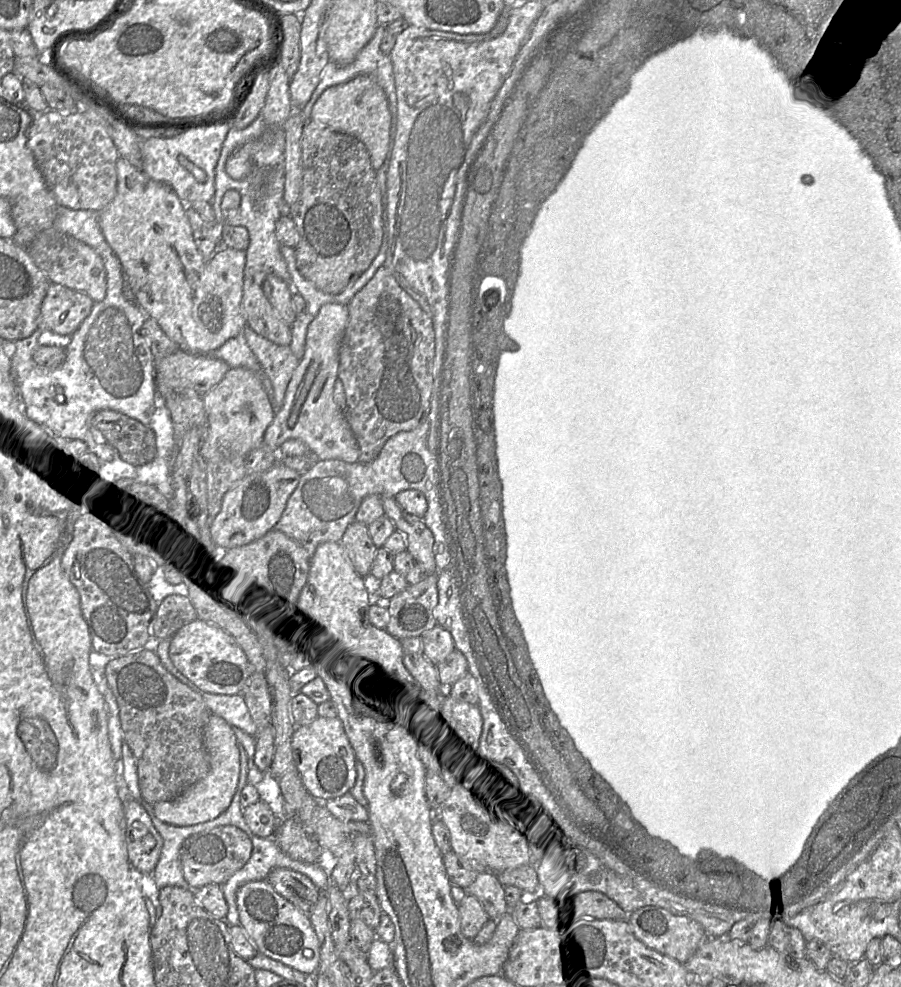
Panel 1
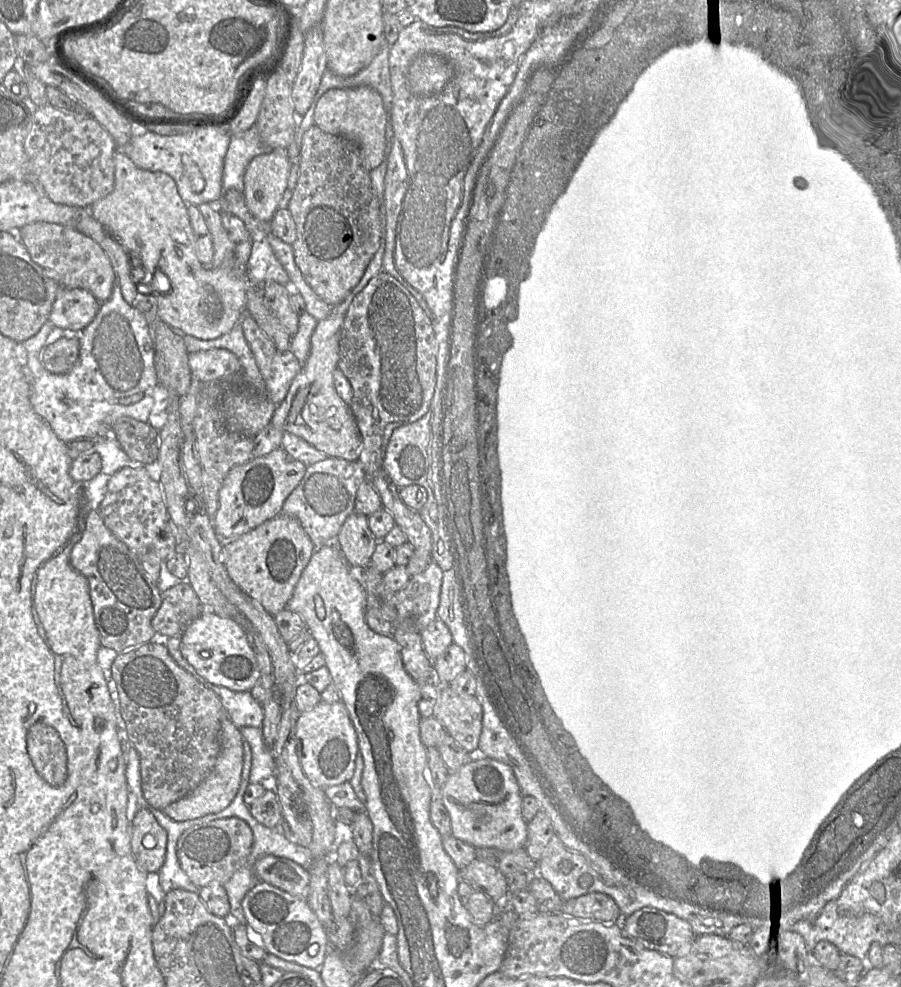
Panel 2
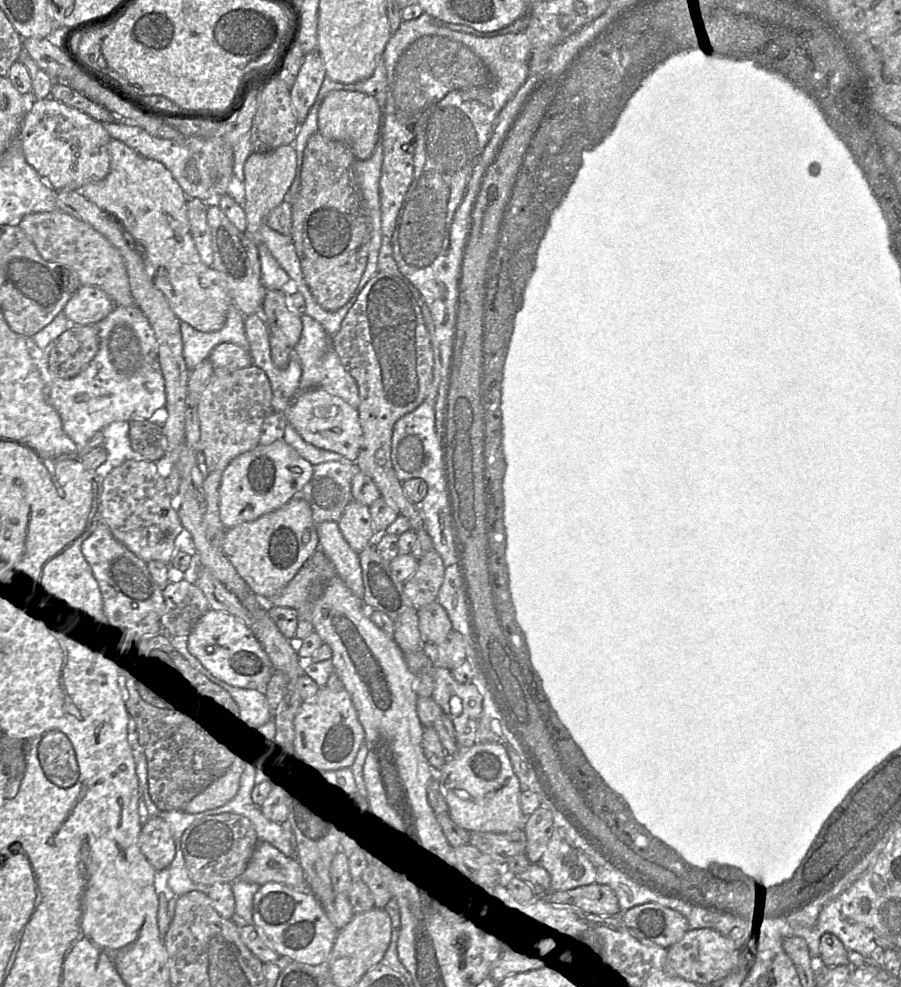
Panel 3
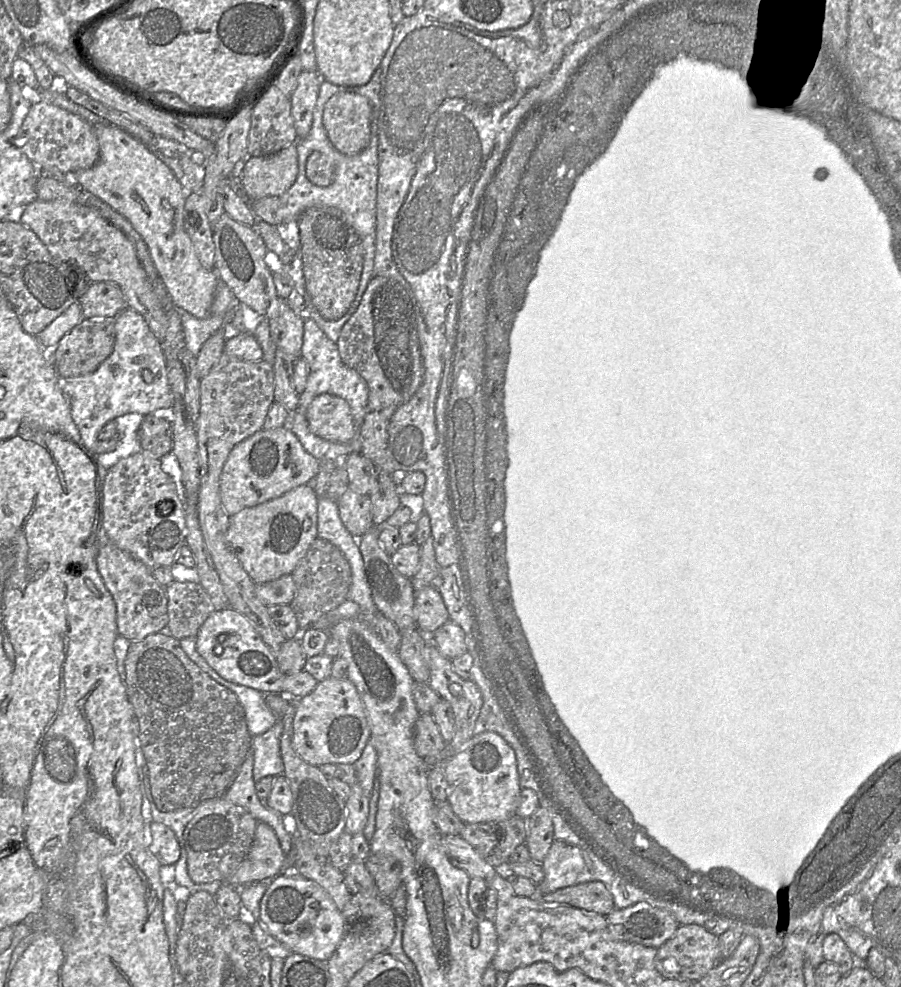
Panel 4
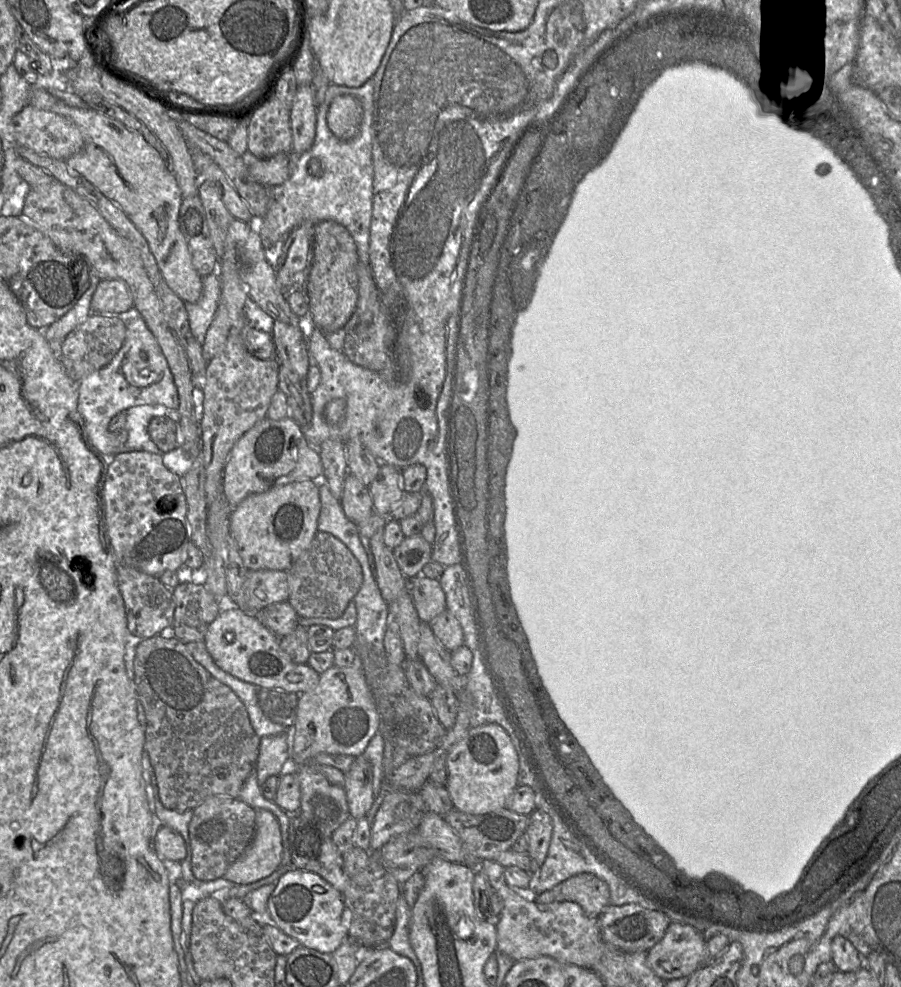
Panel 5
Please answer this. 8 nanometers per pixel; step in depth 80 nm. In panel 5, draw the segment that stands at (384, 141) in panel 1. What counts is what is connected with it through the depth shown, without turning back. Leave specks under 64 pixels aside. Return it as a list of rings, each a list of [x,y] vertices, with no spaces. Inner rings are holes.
[[[351,95],[335,97],[327,112],[327,125],[341,141],[355,139],[360,131],[363,111],[359,101]]]

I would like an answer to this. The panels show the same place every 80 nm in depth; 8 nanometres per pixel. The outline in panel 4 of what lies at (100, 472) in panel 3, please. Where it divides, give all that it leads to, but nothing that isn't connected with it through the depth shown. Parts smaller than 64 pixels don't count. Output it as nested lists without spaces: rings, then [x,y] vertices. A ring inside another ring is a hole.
[[[136,412],[127,413],[114,419],[119,434],[116,448],[111,452],[97,456],[99,463],[106,470],[110,469],[120,459],[142,451],[138,438],[138,430],[143,419],[144,416]]]

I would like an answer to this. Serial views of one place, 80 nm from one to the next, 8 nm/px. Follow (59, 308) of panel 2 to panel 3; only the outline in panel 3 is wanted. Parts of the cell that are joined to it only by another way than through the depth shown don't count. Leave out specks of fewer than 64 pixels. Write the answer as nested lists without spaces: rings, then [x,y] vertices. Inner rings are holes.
[[[82,285],[63,309],[67,319],[76,325],[97,324],[116,307],[108,294],[97,286]]]

